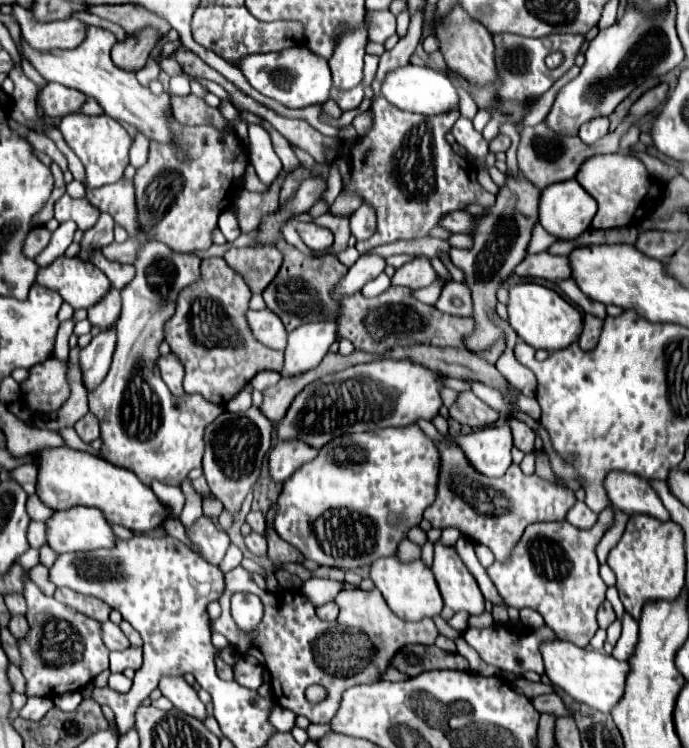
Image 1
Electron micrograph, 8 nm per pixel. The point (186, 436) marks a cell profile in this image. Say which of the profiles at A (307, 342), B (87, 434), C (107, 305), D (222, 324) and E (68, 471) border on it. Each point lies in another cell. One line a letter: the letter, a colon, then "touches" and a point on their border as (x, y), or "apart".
A: apart
B: touches (98, 423)
C: touches (121, 307)
D: touches (178, 296)
E: touches (127, 469)

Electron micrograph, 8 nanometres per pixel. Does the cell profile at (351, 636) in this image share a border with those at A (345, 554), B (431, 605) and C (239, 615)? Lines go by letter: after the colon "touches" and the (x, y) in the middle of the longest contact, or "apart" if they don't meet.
A: apart
B: touches (394, 612)
C: touches (231, 610)

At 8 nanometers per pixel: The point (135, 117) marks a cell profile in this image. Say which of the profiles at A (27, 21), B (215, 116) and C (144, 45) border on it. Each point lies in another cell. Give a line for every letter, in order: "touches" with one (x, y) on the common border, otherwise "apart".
A: touches (56, 48)
B: touches (170, 103)
C: touches (115, 63)

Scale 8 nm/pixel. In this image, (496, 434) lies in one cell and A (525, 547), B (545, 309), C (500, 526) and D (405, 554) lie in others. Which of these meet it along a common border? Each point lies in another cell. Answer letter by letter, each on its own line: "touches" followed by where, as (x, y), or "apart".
A: apart
B: apart
C: touches (475, 468)
D: apart

